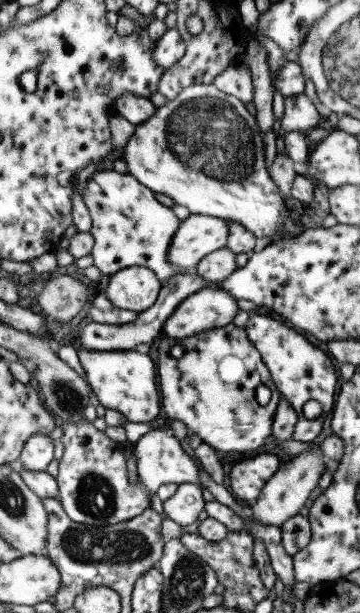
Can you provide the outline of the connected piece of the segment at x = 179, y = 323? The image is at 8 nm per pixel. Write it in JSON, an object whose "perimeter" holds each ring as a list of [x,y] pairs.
{"perimeter":[[[203,288],[184,298],[162,324],[161,334],[170,339],[192,337],[206,330],[226,326],[238,312],[232,295],[212,288]]]}

